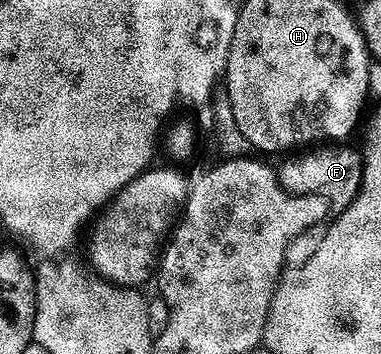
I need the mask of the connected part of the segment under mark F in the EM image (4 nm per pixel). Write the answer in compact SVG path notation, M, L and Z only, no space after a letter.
M320 145L289 157L292 158L276 171L279 186L289 196L318 194L329 202L333 212L339 213L358 193L362 182L362 158L356 149L352 150L348 145Z

